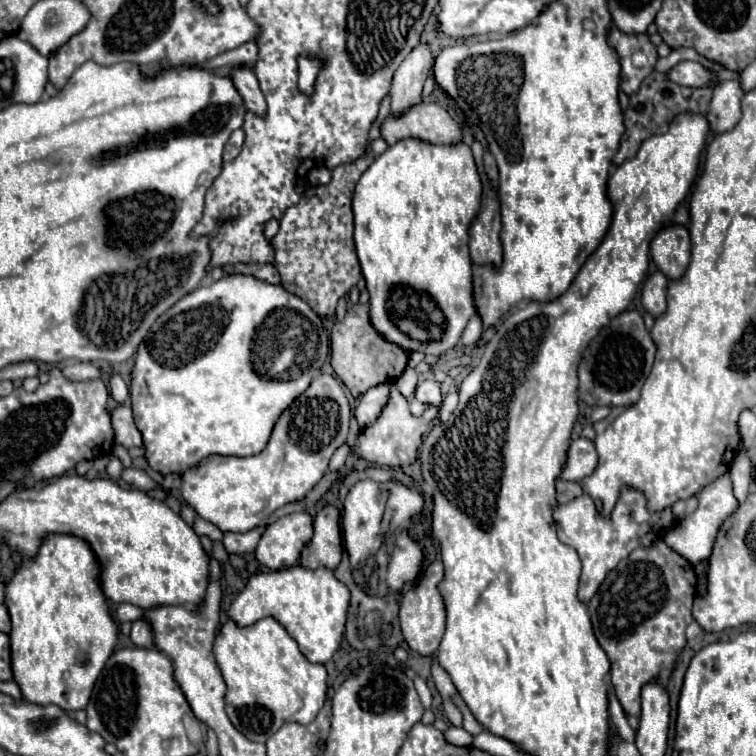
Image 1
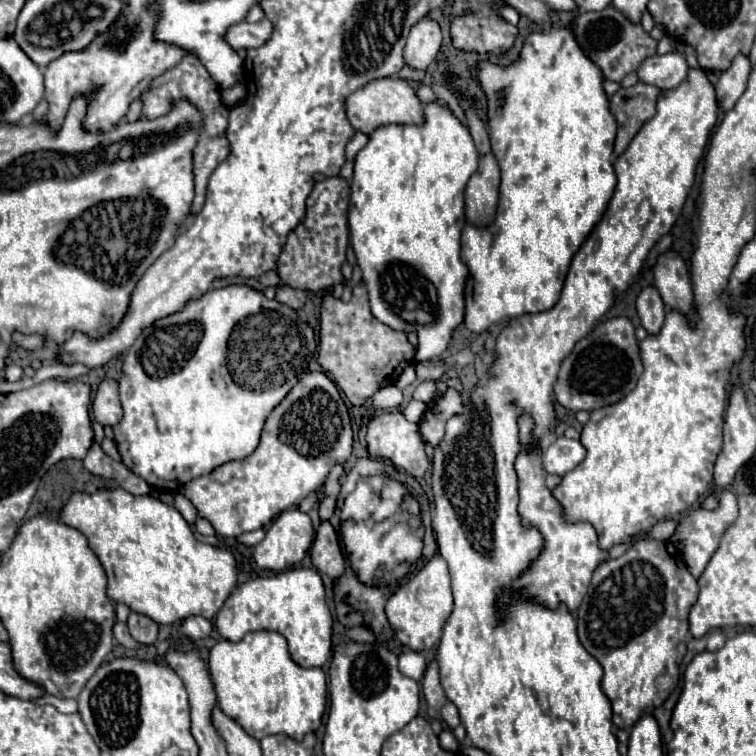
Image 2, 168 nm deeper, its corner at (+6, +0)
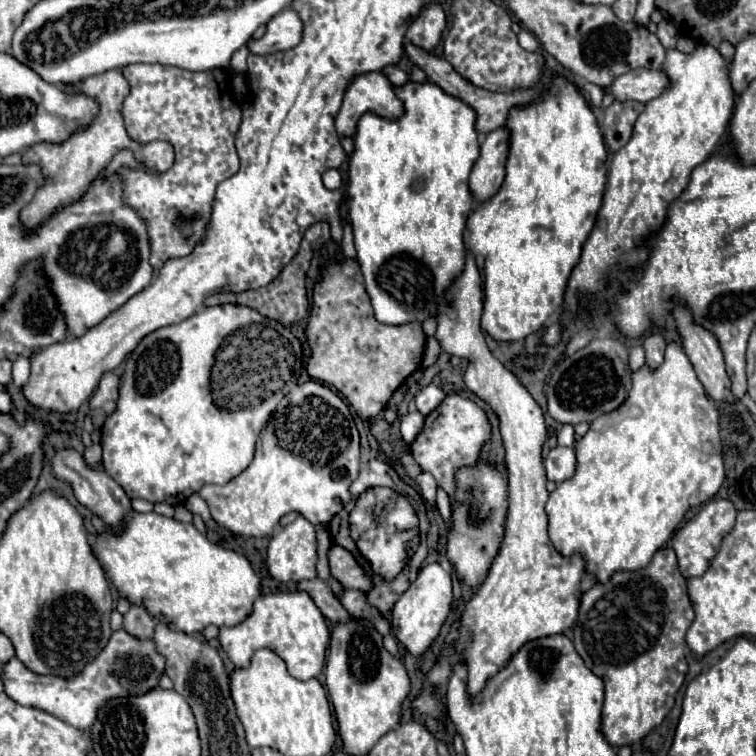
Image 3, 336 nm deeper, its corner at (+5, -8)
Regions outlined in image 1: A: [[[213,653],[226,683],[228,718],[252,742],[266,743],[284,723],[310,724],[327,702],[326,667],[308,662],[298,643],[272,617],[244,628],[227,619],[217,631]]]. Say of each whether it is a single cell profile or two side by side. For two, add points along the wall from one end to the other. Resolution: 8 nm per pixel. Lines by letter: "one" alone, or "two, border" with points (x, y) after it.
A: one

